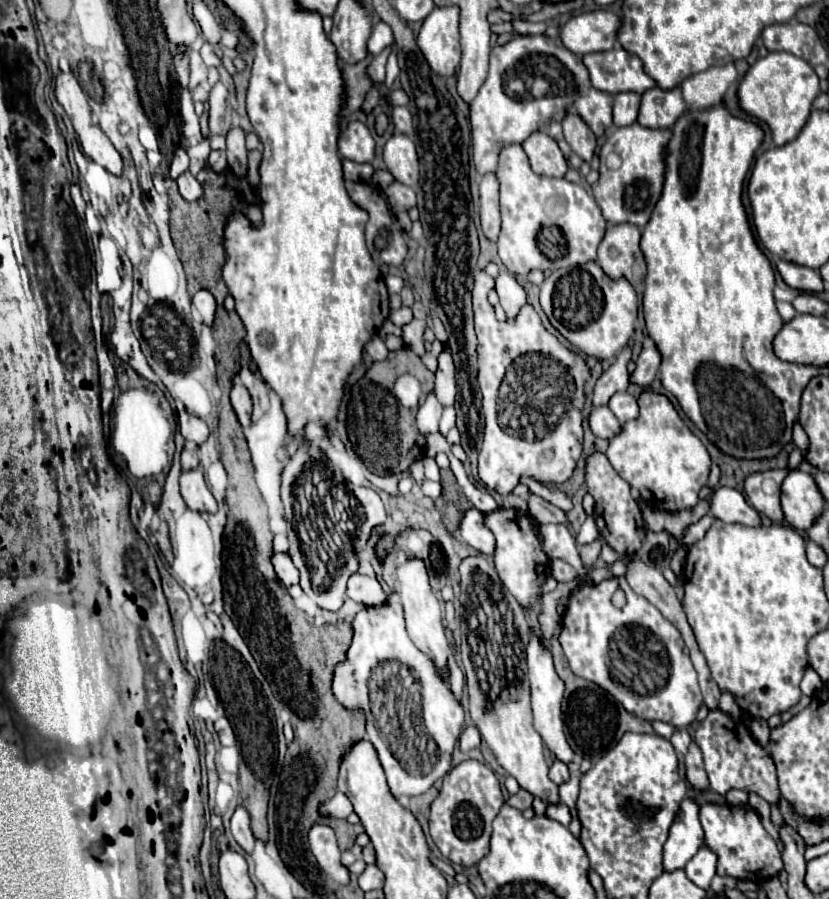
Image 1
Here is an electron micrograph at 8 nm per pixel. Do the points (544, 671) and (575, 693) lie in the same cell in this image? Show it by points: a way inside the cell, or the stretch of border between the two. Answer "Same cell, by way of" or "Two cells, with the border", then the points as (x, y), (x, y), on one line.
Two cells, with the border (548, 646), (553, 656), (553, 663), (556, 669), (556, 674), (558, 674), (558, 676), (562, 679), (562, 682), (564, 682), (564, 696)

